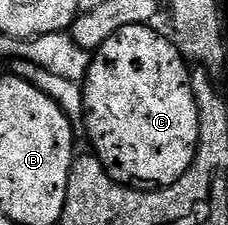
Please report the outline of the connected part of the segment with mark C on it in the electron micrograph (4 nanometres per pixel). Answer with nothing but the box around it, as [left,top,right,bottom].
[84,25,198,188]

